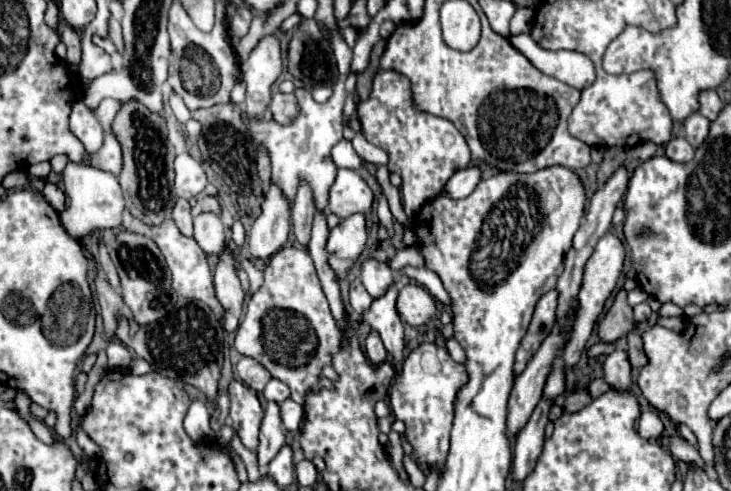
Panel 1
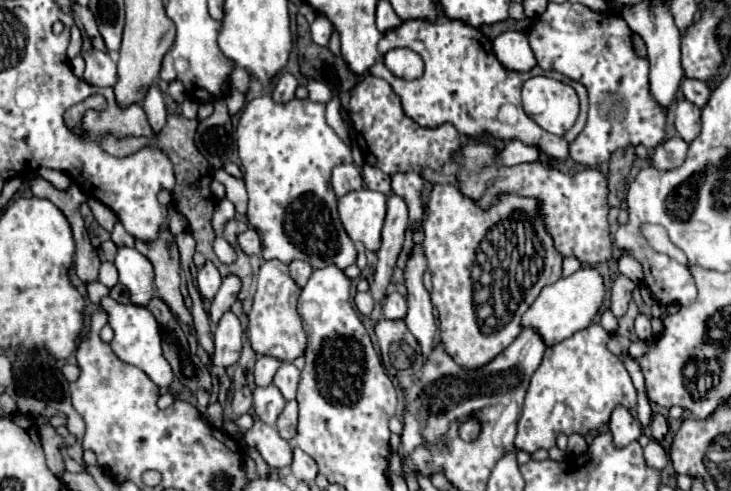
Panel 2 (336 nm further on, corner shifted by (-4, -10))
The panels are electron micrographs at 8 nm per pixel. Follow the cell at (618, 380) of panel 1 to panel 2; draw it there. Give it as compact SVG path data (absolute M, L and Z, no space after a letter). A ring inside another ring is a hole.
M618 406L614 412L612 412L612 418L610 418L610 432L612 432L612 440L614 440L614 446L616 448L624 448L628 446L630 442L638 440L642 430L640 430L640 424L632 418L632 414L628 410L624 410L622 406Z

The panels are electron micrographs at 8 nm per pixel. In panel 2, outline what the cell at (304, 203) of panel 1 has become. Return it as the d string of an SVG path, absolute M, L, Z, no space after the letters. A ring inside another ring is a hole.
M292 262L292 264L290 264L290 278L292 278L300 288L306 286L310 274L312 274L312 266L308 266L306 262Z

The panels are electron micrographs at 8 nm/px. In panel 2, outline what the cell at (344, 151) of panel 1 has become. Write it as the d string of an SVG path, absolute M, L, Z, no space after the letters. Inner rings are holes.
M340 164L332 170L332 190L336 194L336 198L342 198L348 192L360 190L362 188L362 174L360 168L354 164Z

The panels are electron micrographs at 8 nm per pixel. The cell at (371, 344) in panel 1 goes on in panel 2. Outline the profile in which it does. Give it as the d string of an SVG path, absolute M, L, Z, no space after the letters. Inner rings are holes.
M392 194L388 196L388 212L386 212L386 222L382 230L382 246L378 250L378 268L374 274L374 284L370 288L376 300L376 308L370 314L372 322L378 322L382 318L382 298L386 296L386 288L392 278L392 268L396 266L396 258L402 250L406 230L408 230L408 206L404 198Z

